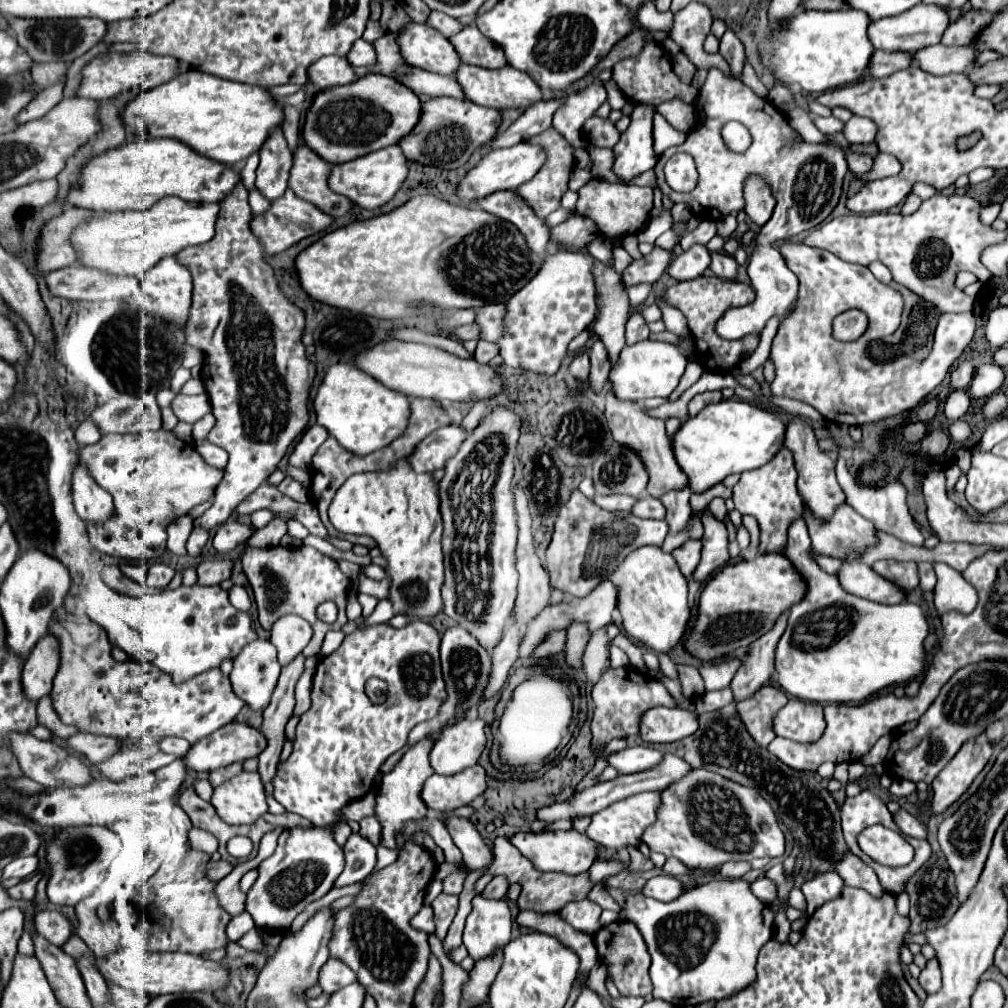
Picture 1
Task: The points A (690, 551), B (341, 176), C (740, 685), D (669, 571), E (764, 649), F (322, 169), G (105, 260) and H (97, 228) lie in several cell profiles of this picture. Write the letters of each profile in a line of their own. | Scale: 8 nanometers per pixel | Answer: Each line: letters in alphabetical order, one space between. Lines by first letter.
A
B
C E
D
F
G H

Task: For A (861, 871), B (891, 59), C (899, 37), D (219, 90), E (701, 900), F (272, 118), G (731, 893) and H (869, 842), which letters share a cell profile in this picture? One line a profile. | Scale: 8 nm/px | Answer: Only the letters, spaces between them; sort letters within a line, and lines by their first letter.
A
B
C
D F
E G
H

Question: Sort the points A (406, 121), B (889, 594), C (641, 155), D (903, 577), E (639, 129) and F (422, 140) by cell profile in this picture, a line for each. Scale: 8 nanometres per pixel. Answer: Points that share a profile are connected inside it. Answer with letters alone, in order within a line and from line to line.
A
B
C E
D
F

